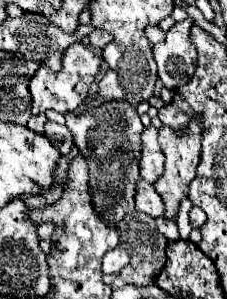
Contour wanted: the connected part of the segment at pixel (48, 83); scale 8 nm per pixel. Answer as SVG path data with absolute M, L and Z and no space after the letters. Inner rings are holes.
M83 43L73 45L71 49L67 49L65 53L65 61L63 61L63 69L55 75L49 69L39 67L39 71L33 75L31 83L29 83L29 93L33 99L33 115L43 113L47 109L55 109L59 113L67 113L67 111L75 111L89 95L89 85L93 83L93 79L97 77L101 69L101 57L95 55L89 47L85 47Z

